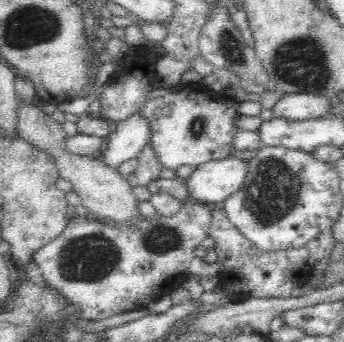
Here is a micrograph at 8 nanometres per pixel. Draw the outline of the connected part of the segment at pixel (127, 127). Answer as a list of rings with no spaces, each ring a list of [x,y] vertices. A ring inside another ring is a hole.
[[[141,107],[117,120],[116,128],[108,136],[109,146],[104,149],[102,161],[116,168],[124,161],[136,158],[142,149],[152,143],[152,136],[152,124]]]

